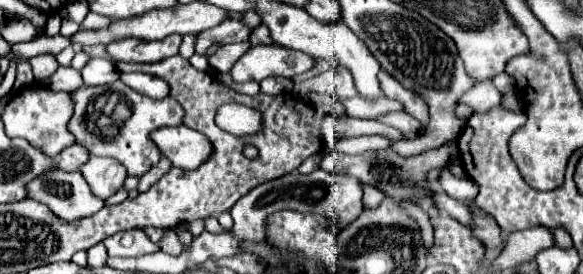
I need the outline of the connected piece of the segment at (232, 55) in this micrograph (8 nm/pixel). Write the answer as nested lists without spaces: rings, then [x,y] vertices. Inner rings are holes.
[[[250,42],[220,46],[220,48],[208,58],[208,62],[210,62],[218,72],[228,72],[228,70],[232,68],[232,64],[234,64],[248,48],[250,48]]]

